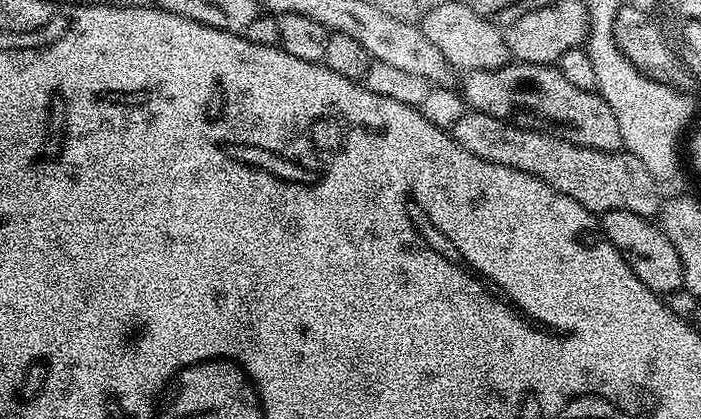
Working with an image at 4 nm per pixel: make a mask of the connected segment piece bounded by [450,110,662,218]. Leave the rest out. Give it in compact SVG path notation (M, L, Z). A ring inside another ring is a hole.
M465 111L462 118L450 129L450 135L456 143L462 146L470 154L474 154L483 160L489 160L495 164L501 164L507 168L513 168L519 172L530 174L542 182L546 182L554 190L574 198L588 212L603 214L610 210L630 210L630 214L655 217L659 213L662 196L656 193L658 181L626 150L618 152L603 152L602 150L590 150L586 146L572 144L569 140L563 140L560 136L554 136L550 132L535 132L532 128L517 128L515 124L507 124L504 120L494 118L490 114Z

